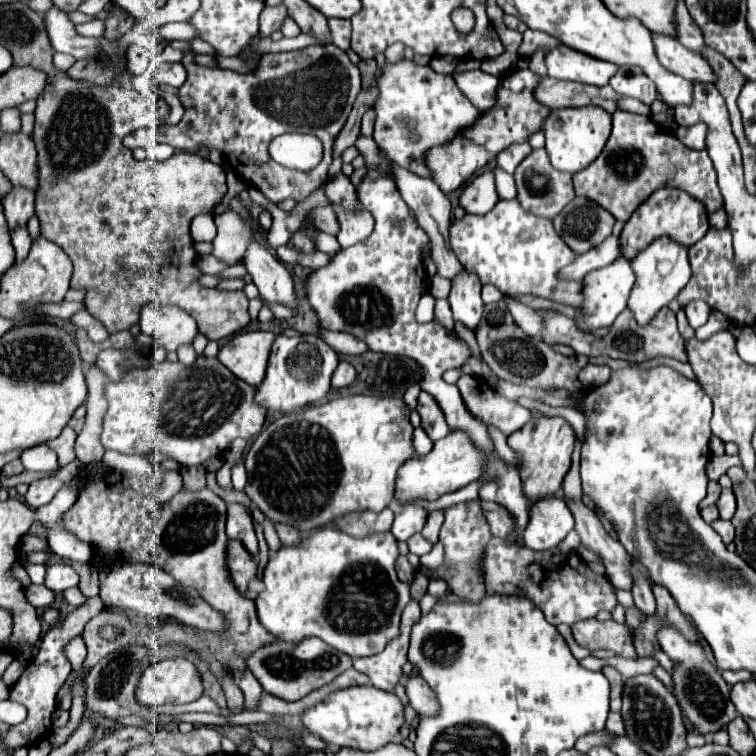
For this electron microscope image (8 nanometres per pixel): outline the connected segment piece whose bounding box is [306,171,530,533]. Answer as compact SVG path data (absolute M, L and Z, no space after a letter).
M370 171L362 177L356 191L364 209L374 213L374 231L366 241L360 241L354 247L342 249L338 255L334 255L328 267L314 271L306 283L306 299L318 313L320 325L324 329L346 331L362 339L372 351L400 353L420 365L420 387L436 399L450 431L464 431L470 441L476 443L476 447L480 447L482 451L486 469L480 477L480 499L498 501L500 505L504 505L516 517L518 531L522 533L528 523L530 501L522 493L518 469L500 461L500 455L496 453L484 423L468 415L468 409L460 399L458 387L448 385L442 379L444 371L462 367L470 359L468 343L460 337L452 337L448 329L438 325L436 321L424 325L414 321L414 311L420 301L420 295L424 295L428 289L428 277L420 255L420 247L428 245L428 235L424 235L420 225L416 223L416 217L412 215L412 211L408 211L404 199L400 199L396 183L390 177Z

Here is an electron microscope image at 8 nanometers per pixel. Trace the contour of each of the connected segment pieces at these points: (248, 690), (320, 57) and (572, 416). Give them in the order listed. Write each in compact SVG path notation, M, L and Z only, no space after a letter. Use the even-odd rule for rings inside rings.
M244 671L242 677L238 677L238 687L244 693L244 709L246 711L256 711L260 695L262 695L262 685L252 675L252 671Z
M328 43L328 45L310 45L288 53L268 53L262 57L258 71L248 75L222 67L200 67L194 63L192 53L186 53L182 63L188 71L186 83L178 89L178 99L184 107L184 117L176 125L164 125L158 129L158 137L162 143L168 143L180 151L194 151L196 145L218 149L224 155L224 159L228 159L230 167L244 181L260 189L274 203L280 203L284 199L304 201L316 187L324 183L326 171L332 163L332 143L340 133L340 129L344 127L352 111L352 105L360 93L360 71L342 49ZM288 131L310 133L322 141L324 157L320 165L316 165L312 171L292 171L272 161L272 157L268 155L270 141Z
M558 409L556 415L564 417L564 419L574 427L576 435L580 437L580 441L584 443L584 417L582 417L578 411L574 411L574 409Z

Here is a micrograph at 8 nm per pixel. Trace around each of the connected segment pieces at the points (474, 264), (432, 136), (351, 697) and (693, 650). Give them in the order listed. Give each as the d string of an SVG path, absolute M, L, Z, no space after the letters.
M516 199L498 201L486 215L466 215L450 225L450 245L458 261L474 271L480 281L496 285L506 297L534 295L546 297L570 307L582 303L580 281L560 281L556 273L576 259L576 253L556 235L552 221L536 217L520 207Z
M410 59L390 63L376 79L378 99L376 99L376 125L374 139L378 147L392 159L398 167L414 171L416 175L430 177L428 167L424 167L424 151L434 145L450 141L458 131L472 125L480 111L472 107L460 89L456 87L452 75L440 75L430 65L420 67Z
M372 685L364 687L348 687L330 693L322 703L312 707L302 715L304 727L322 737L330 745L338 747L352 747L360 751L376 751L398 735L404 721L404 705L402 701L388 691L376 689Z
M670 625L660 629L658 641L660 641L662 651L670 659L678 659L678 667L674 667L672 679L674 679L674 695L682 711L690 717L690 721L696 725L696 729L702 735L710 735L724 729L736 717L736 709L732 707L732 701L730 701L730 687L722 679L720 671L716 671L714 665L708 663L704 649L694 643L688 643L688 639L684 639Z

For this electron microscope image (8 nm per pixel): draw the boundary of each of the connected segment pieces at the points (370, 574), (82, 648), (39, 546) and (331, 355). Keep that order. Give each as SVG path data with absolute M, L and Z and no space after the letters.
M322 527L310 533L300 547L282 547L268 561L262 577L264 591L256 597L258 619L266 631L282 641L300 643L306 637L320 637L324 643L350 655L352 659L376 655L398 635L402 609L410 601L410 585L400 583L394 571L398 555L400 553L392 533L356 539L340 529Z
M74 637L72 643L68 643L64 649L66 649L64 655L72 663L72 667L74 669L80 669L82 663L84 663L84 655L86 655L86 645L84 645L82 637Z
M27 533L21 539L21 547L27 554L32 551L45 551L47 542L37 536Z
M276 335L268 359L266 377L256 391L256 405L260 405L270 413L272 411L288 413L324 399L330 391L330 377L338 361L340 361L338 353L316 335L300 335L300 337Z

